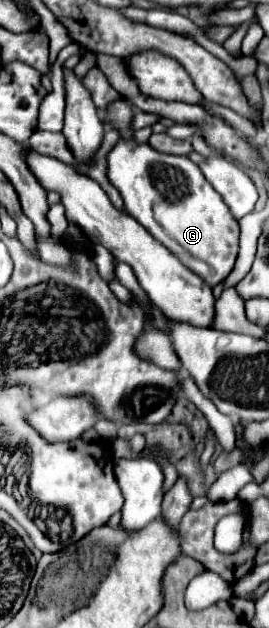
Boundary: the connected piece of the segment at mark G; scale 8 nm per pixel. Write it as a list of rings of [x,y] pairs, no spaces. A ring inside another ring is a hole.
[[[119,97],[117,101],[111,101],[103,115],[103,125],[115,129],[121,137],[107,155],[109,181],[121,193],[125,201],[125,211],[145,229],[149,229],[149,233],[153,233],[153,237],[157,237],[157,241],[161,241],[185,267],[189,267],[193,273],[203,277],[209,287],[215,287],[231,273],[235,265],[235,257],[239,251],[239,225],[235,217],[231,215],[229,207],[223,203],[221,195],[207,183],[201,169],[193,161],[189,161],[189,157],[157,153],[149,143],[135,141],[131,123],[133,123],[133,105],[129,103],[129,99]]]

